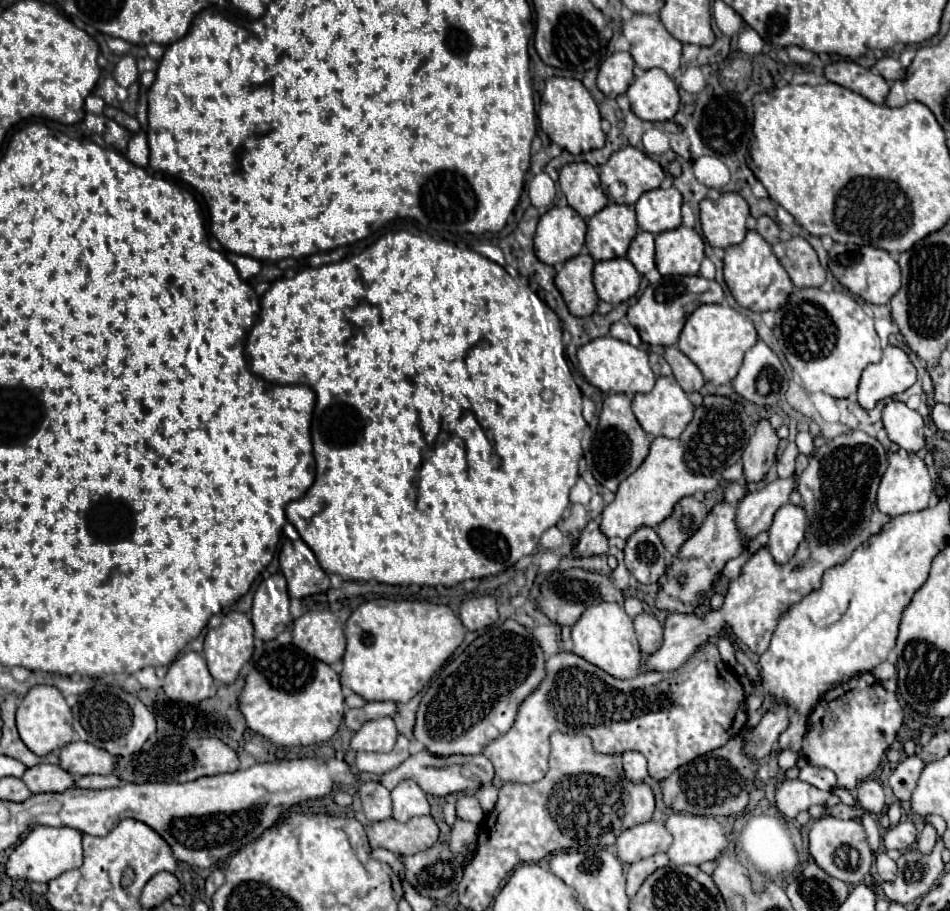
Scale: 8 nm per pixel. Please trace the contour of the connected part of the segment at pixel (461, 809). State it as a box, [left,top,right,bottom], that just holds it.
[457,796,485,824]

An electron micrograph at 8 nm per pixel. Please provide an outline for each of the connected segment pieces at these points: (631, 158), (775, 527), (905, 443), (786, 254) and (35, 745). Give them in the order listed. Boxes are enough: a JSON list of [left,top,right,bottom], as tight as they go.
[[599,146,665,204],[765,504,807,564],[883,400,925,452],[773,236,827,288],[17,686,75,756]]

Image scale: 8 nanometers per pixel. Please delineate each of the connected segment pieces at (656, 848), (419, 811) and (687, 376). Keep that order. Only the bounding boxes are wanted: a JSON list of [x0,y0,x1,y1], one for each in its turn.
[[617,822,673,864],[391,780,431,822],[665,346,705,394]]

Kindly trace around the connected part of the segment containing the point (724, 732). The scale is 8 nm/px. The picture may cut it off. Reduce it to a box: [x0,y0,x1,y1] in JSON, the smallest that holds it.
[483,644,747,782]

